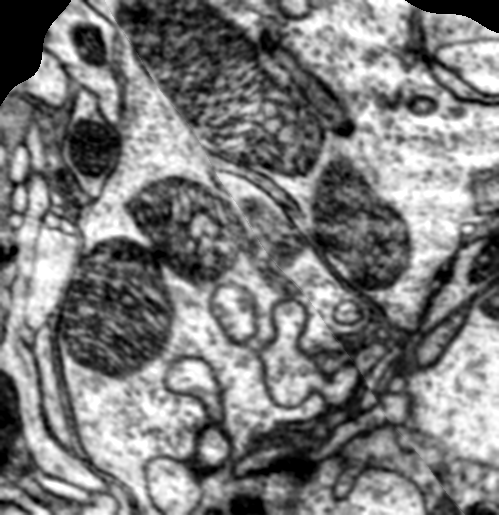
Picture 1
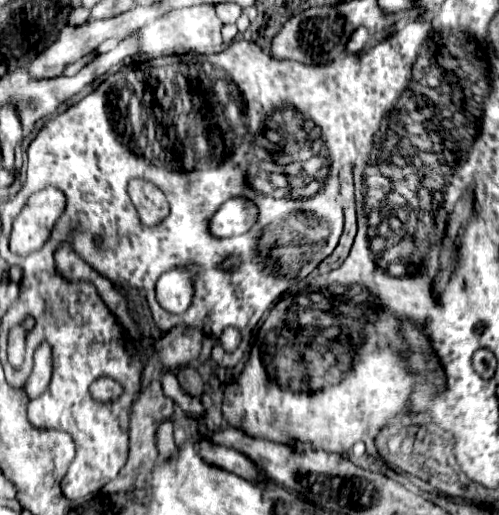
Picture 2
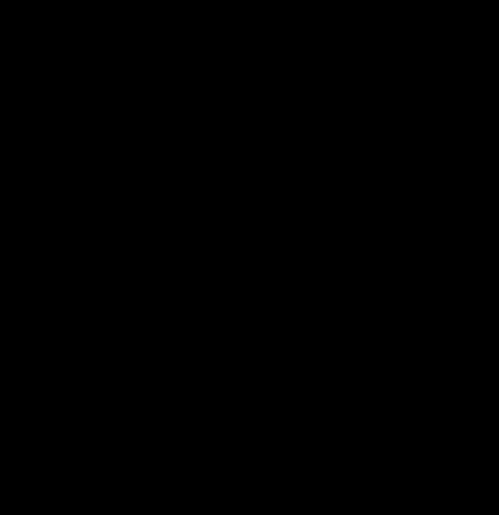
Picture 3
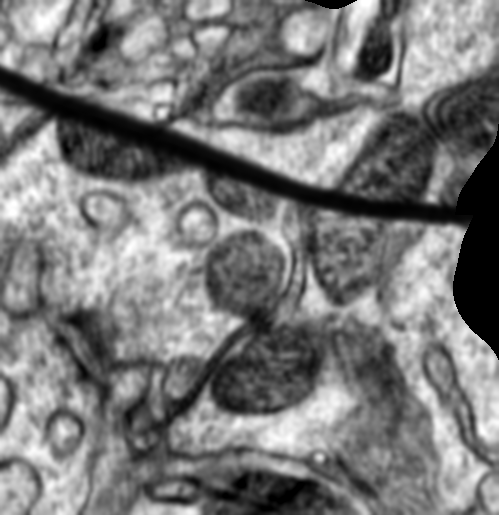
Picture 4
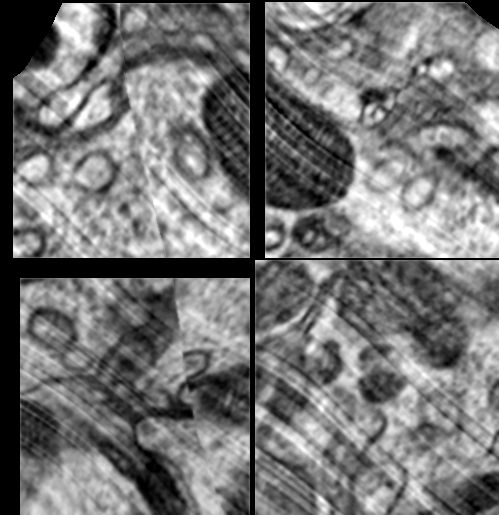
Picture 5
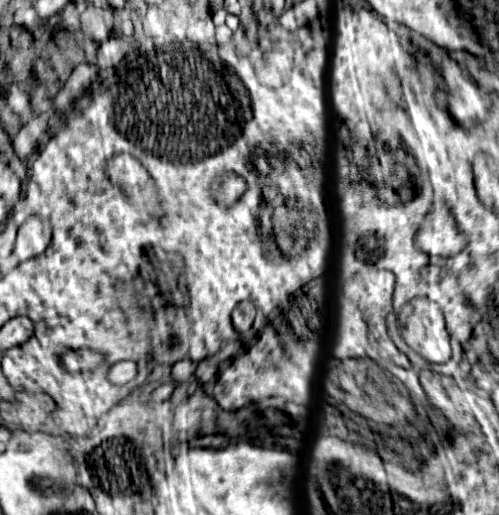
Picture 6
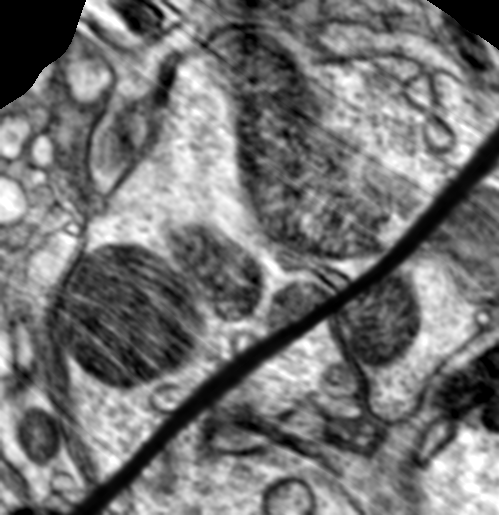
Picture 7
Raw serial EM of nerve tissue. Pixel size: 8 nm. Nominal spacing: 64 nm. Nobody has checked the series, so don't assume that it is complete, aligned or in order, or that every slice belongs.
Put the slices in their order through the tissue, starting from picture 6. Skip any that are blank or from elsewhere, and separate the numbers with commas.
6, 5, 7, 4, 2, 1

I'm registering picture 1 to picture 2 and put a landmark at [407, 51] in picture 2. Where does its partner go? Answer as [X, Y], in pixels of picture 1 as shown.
[143, 78]

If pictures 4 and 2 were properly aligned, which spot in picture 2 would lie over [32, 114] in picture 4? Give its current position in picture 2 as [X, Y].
[78, 88]

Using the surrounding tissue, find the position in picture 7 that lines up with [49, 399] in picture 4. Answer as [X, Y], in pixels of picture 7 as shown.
[251, 499]

